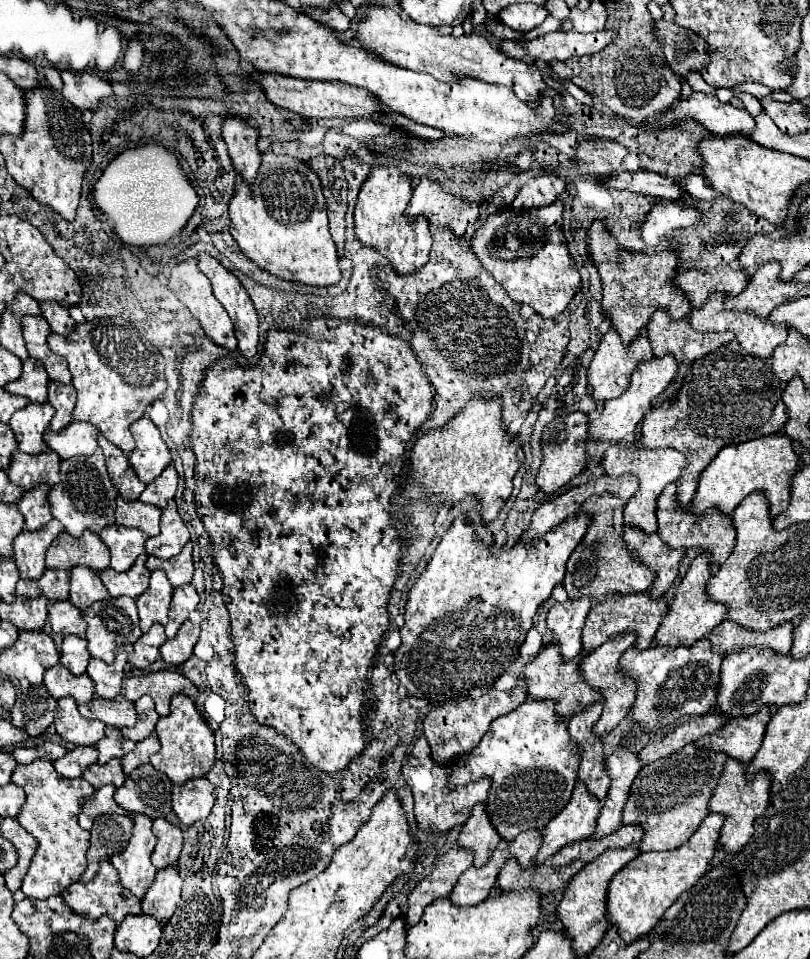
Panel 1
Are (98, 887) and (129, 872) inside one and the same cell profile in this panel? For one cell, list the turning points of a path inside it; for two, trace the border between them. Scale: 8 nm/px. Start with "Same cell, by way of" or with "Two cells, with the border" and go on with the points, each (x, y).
Two cells, with the border (109, 858), (110, 863), (112, 863), (112, 865), (116, 868), (116, 871), (120, 876), (121, 884), (127, 890), (130, 890), (139, 900), (141, 900)

